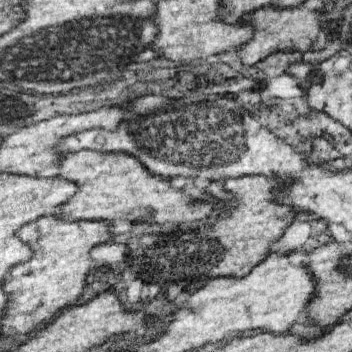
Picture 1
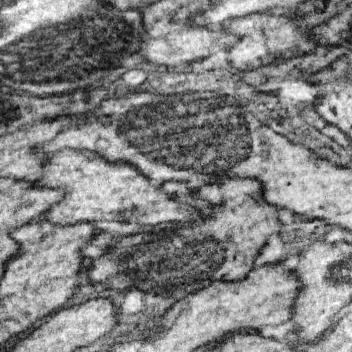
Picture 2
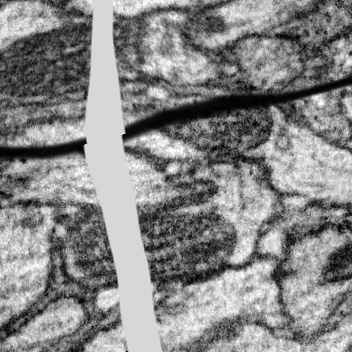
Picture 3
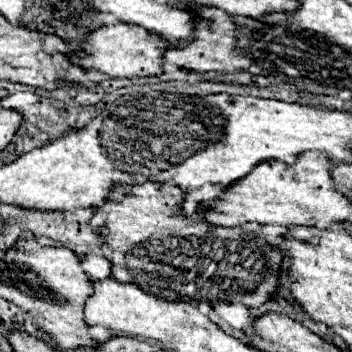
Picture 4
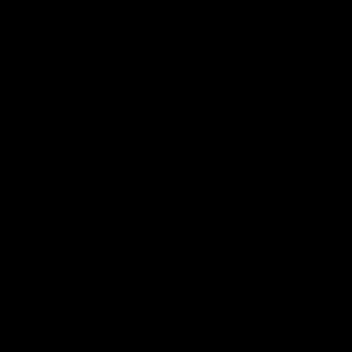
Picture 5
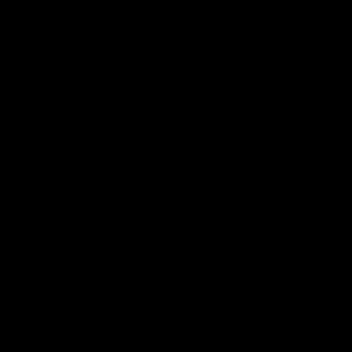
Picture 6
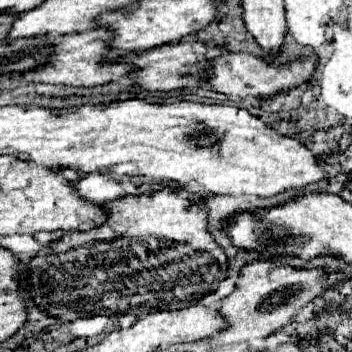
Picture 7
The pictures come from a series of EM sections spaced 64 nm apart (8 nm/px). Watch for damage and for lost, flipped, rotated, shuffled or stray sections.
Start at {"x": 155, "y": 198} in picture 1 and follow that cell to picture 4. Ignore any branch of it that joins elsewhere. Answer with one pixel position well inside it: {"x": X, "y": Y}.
{"x": 302, "y": 194}

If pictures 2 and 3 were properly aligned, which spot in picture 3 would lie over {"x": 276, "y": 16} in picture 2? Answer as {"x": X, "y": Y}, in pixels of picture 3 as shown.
{"x": 297, "y": 29}

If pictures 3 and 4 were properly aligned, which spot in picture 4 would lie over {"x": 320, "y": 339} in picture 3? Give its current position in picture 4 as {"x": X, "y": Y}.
{"x": 41, "y": 349}

